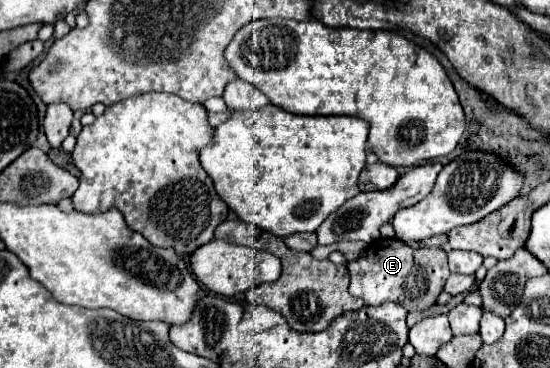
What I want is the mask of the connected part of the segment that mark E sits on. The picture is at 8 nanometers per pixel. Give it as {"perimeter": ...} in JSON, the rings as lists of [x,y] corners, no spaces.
{"perimeter":[[[398,239],[374,241],[360,259],[346,263],[346,269],[350,275],[350,295],[364,299],[366,305],[382,305],[384,301],[392,301],[402,305],[406,311],[422,311],[432,307],[450,275],[444,249],[430,247],[414,251]]]}

